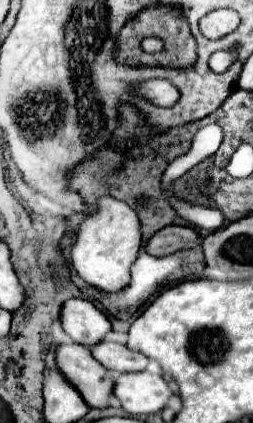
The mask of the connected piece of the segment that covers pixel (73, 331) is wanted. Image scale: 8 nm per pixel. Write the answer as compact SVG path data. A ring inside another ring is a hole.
M71 298L63 304L61 326L75 342L83 346L95 346L107 332L111 332L111 322L107 316L83 298Z

